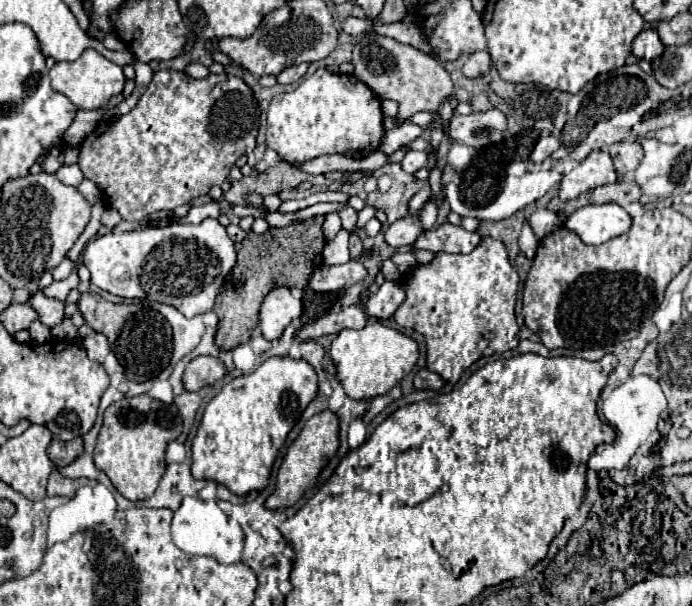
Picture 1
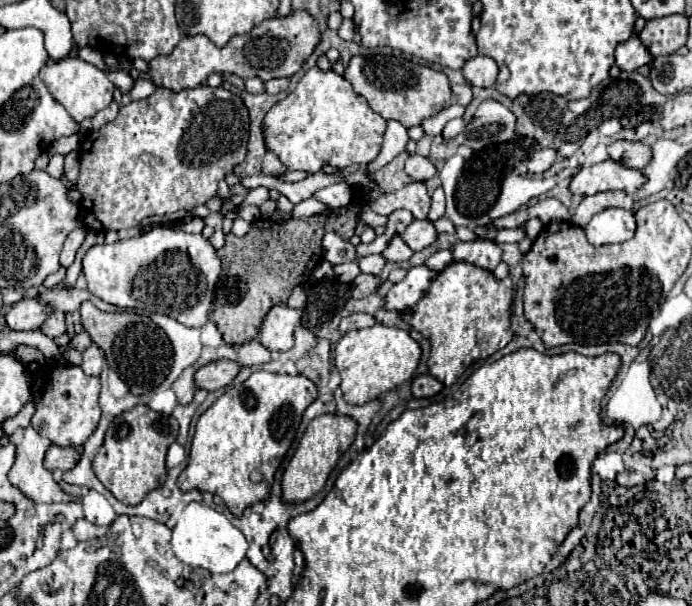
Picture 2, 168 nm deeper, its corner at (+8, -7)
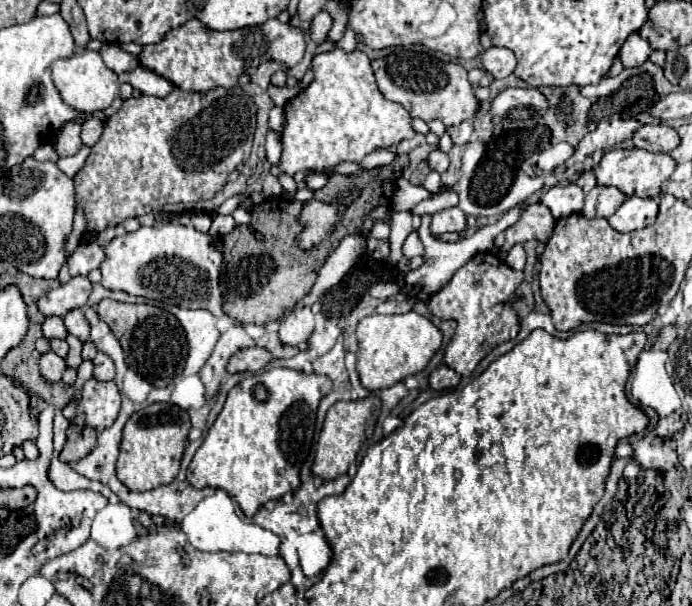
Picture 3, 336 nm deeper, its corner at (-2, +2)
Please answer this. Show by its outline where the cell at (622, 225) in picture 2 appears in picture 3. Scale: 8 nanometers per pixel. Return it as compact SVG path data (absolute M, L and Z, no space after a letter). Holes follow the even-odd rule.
M629 196L617 212L609 218L609 226L617 232L633 232L647 228L657 218L657 202L653 198L637 198Z

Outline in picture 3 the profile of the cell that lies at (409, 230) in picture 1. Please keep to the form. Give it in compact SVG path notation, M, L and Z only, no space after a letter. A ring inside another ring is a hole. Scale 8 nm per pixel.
M449 208L433 214L431 218L431 234L441 236L445 232L461 232L467 226L465 214L459 208Z

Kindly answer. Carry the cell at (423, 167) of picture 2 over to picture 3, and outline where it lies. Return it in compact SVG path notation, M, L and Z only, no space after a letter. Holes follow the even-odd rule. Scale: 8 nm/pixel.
M435 148L435 150L427 156L427 164L429 164L431 170L435 170L435 172L441 174L441 172L445 172L447 166L449 166L449 156L447 156L443 150Z

